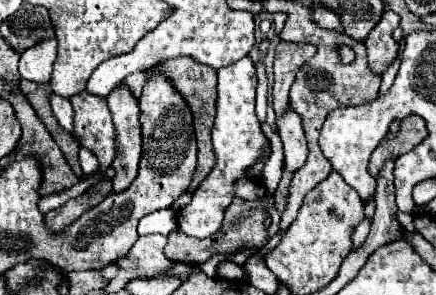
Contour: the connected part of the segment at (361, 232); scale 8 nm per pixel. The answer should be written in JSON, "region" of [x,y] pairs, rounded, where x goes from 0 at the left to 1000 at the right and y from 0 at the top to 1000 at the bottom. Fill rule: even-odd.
{"region":[[[839,739],[839,746],[835,746],[826,766],[817,766],[817,780],[812,780],[812,847],[835,827],[844,786],[849,786],[849,746]]]}

